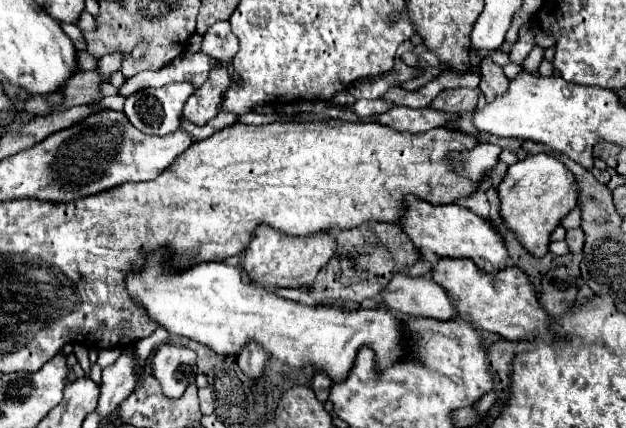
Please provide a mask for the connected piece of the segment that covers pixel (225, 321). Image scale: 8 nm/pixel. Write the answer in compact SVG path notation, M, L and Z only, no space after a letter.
M154 252L146 260L146 266L140 272L134 272L126 278L130 296L136 300L136 304L142 304L142 308L146 308L150 318L156 320L160 326L164 326L168 332L188 336L196 342L206 344L208 348L212 348L220 354L236 356L238 350L242 350L242 346L248 340L258 340L274 360L290 364L290 366L308 366L310 364L316 370L322 368L336 382L344 380L348 376L352 362L356 358L356 352L362 344L376 350L376 366L378 368L386 368L392 362L402 360L402 356L406 354L406 350L402 346L400 328L398 328L400 320L396 316L392 316L390 312L376 310L376 308L368 308L368 310L362 308L362 310L346 312L346 310L326 308L326 306L304 306L300 302L292 302L292 300L280 298L278 294L266 292L262 286L244 284L240 268L228 266L224 262L206 262L206 264L198 264L182 274L174 272L174 274L166 276L166 274L162 274L162 262L166 258L168 256L162 252Z

